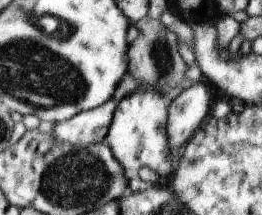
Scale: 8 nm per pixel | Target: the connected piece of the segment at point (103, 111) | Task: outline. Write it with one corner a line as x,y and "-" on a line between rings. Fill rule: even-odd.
113,98
101,106
78,112
62,123
54,123
51,134
56,143
95,144
105,141
116,104

